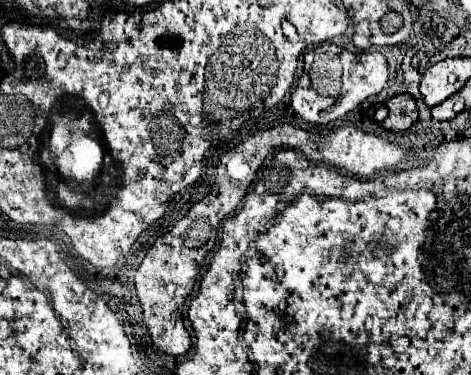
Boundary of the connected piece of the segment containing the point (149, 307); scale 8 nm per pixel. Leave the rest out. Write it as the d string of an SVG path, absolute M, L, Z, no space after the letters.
M166 233L163 237L168 237L166 247L148 249L140 267L134 273L134 287L136 287L140 307L142 307L142 321L150 329L150 339L152 339L154 347L166 355L182 357L190 351L190 345L192 345L190 335L182 321L182 307L184 307L186 297L190 297L194 291L194 285L196 285L196 279L200 273L200 263L206 259L206 253L212 247L208 247L204 243L204 247L192 249L192 253L190 253L190 249L186 245L180 247L180 243L184 243L184 241L174 239L172 233Z

